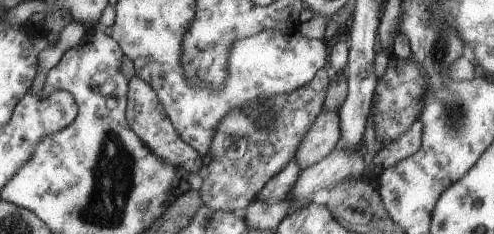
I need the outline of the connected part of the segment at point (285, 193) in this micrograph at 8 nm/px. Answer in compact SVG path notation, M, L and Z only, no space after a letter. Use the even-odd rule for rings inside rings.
M293 158L283 170L263 187L253 202L264 201L266 204L276 204L289 197L290 189L295 185L301 173L299 164Z

